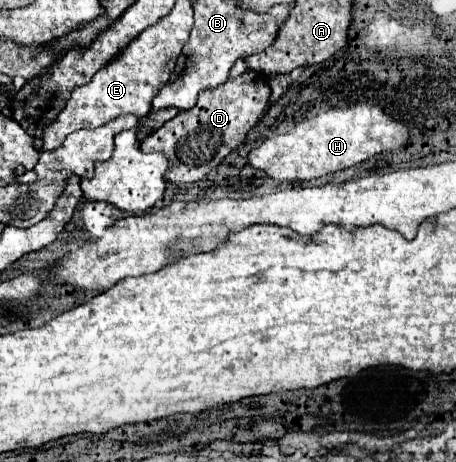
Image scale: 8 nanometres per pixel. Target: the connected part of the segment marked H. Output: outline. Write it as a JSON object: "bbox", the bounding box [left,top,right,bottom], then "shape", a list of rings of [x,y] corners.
{"bbox":[248,104,408,182],"shape":[[[354,104],[346,110],[328,110],[312,120],[300,122],[292,132],[266,138],[248,156],[250,164],[264,170],[278,182],[312,180],[368,160],[384,150],[396,150],[408,140],[404,124],[392,120],[374,104]]]}

